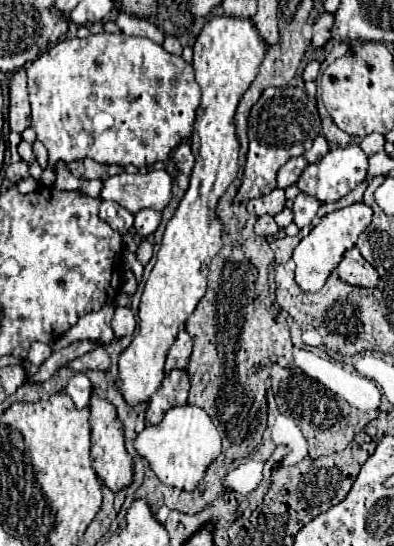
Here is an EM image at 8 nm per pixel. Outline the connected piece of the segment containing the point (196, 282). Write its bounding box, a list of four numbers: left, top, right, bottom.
[116,17,266,407]

